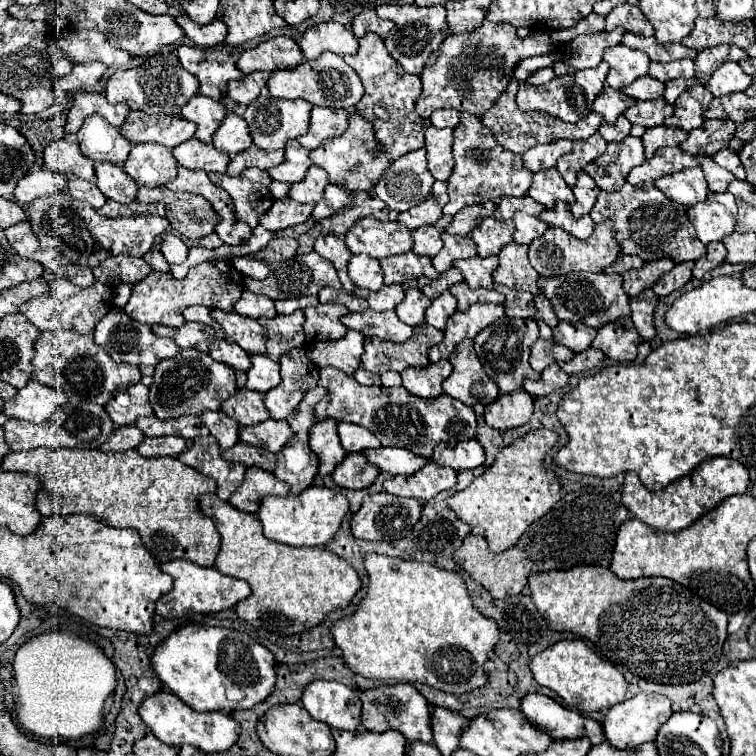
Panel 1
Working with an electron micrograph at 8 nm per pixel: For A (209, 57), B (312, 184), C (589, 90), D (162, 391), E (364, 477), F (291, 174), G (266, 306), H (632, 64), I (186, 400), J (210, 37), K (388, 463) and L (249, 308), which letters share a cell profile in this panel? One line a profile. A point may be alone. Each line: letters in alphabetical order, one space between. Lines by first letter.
A
B
C
D I
E
F
G L
H
J
K

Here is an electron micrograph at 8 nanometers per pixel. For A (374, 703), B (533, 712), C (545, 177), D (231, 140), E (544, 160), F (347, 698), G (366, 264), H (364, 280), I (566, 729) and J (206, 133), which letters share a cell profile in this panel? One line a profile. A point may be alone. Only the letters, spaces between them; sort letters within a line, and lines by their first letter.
A
B I
C
D
E
F
G H
J

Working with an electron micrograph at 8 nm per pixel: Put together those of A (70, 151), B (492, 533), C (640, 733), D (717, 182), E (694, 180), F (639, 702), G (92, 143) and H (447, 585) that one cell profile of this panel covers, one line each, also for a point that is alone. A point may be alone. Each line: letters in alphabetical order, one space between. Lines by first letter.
A
B
C F
D
E
G
H

